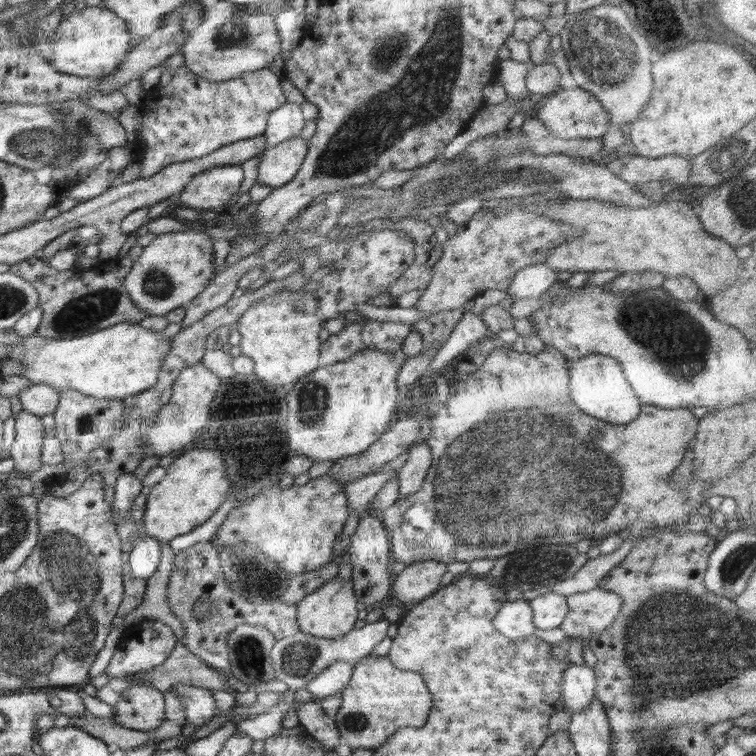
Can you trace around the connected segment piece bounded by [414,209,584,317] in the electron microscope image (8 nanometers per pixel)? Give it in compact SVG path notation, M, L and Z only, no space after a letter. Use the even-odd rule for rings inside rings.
M518 209L498 216L480 210L468 223L456 225L456 235L441 245L442 257L433 267L433 277L419 296L414 306L416 310L427 313L427 317L443 310L462 310L468 300L485 290L506 290L518 270L544 264L554 248L584 234L582 229L526 210Z

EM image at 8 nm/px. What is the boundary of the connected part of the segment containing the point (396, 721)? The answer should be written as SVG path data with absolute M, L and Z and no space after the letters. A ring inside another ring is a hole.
M365 657L354 667L348 687L341 693L342 705L336 715L338 733L352 749L377 749L402 728L422 728L431 713L434 698L428 692L420 674L410 670L398 670L387 657Z

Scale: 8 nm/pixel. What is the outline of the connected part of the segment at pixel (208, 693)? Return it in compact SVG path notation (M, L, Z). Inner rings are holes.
M192 683L176 684L172 690L178 694L184 708L186 724L192 724L198 730L214 718L217 707L212 690L196 687Z

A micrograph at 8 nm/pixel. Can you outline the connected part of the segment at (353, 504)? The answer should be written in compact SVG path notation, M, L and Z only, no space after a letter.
M395 470L388 472L372 473L350 481L344 484L345 495L348 501L348 510L350 512L362 512L366 514L366 506L372 502L377 492L395 476L399 475Z

